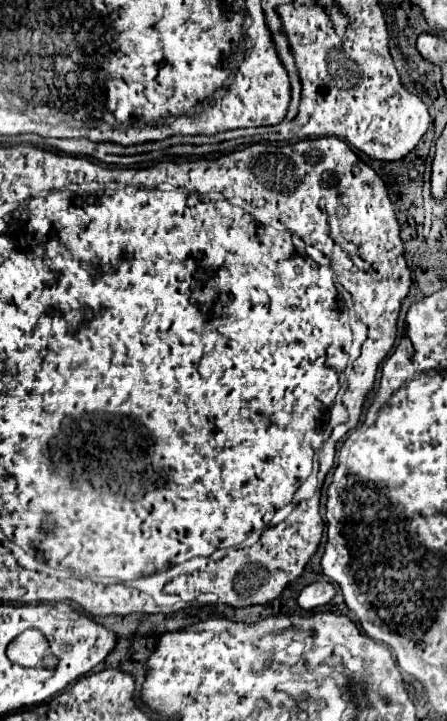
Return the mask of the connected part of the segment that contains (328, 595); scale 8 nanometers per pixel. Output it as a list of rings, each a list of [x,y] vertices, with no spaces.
[[[316,581],[302,589],[298,597],[298,605],[306,611],[312,611],[326,605],[332,597],[334,597],[334,587],[328,581]]]

